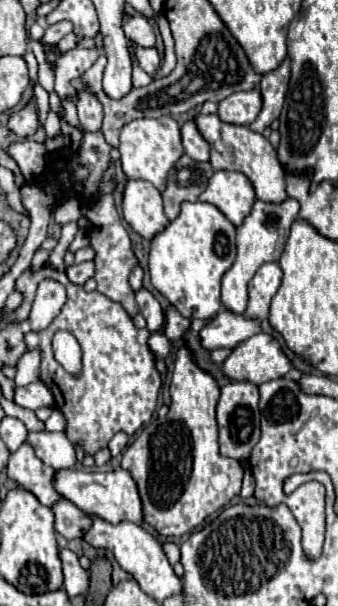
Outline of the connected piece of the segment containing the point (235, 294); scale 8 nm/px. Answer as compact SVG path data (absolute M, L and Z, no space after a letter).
M290 197L284 199L282 203L264 203L264 201L256 199L250 215L246 215L242 225L236 227L238 257L236 257L234 265L222 277L222 305L228 311L244 313L246 301L248 301L248 281L254 277L256 269L262 263L280 259L284 245L286 245L286 239L288 239L288 233L290 233L290 225L298 217L298 209L300 209L298 201L290 199Z

